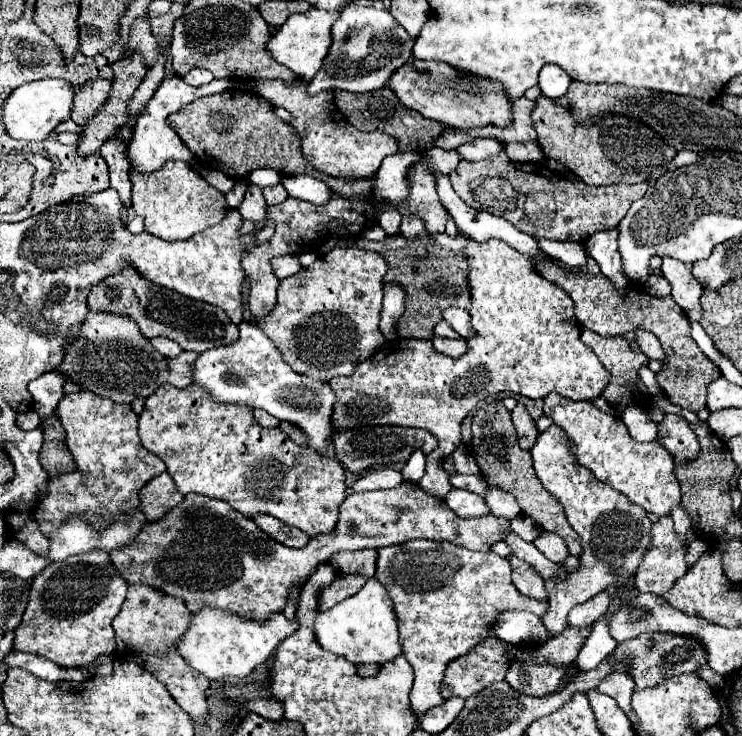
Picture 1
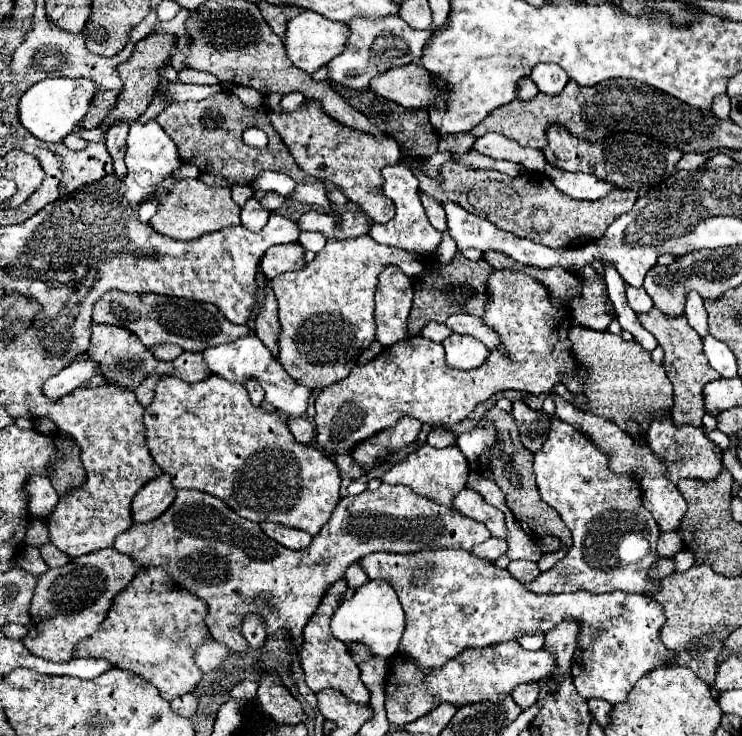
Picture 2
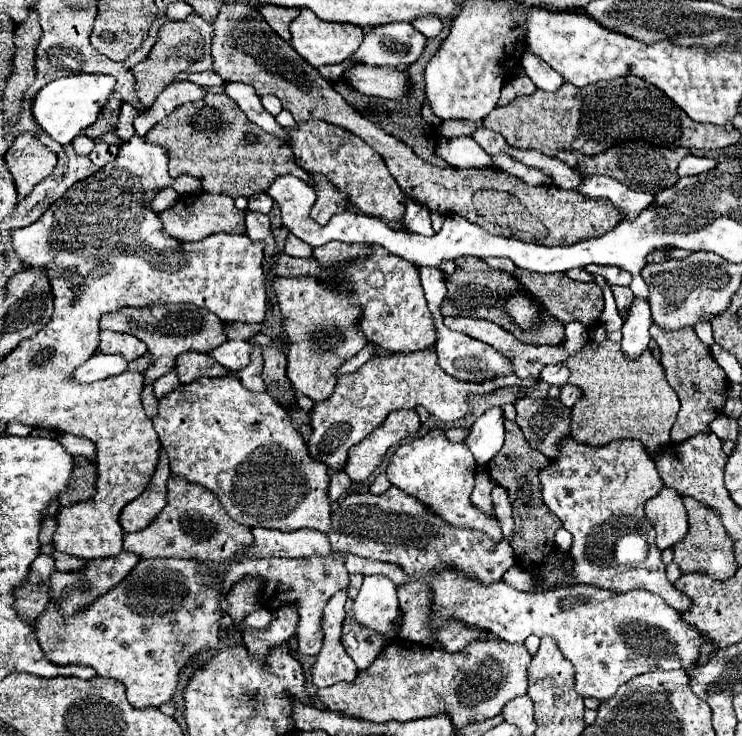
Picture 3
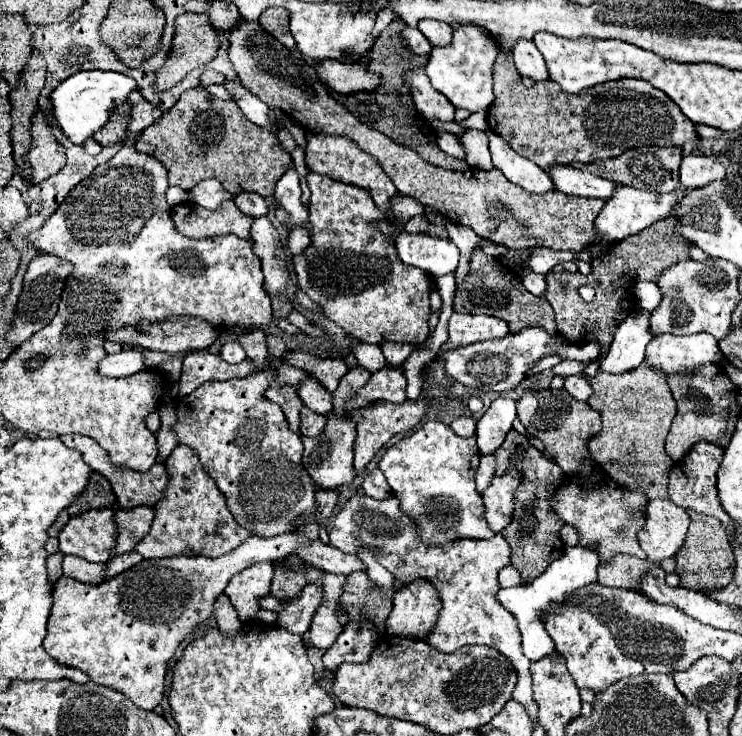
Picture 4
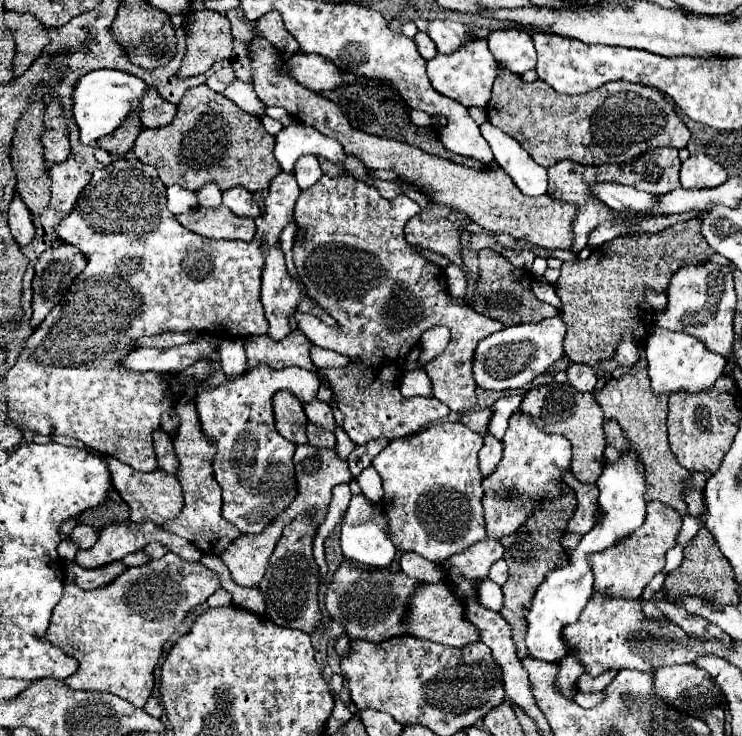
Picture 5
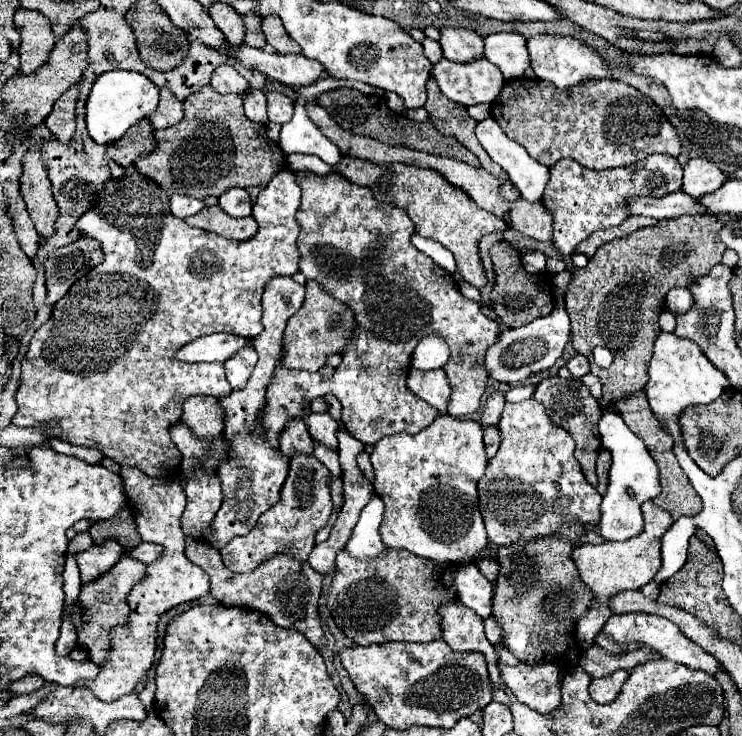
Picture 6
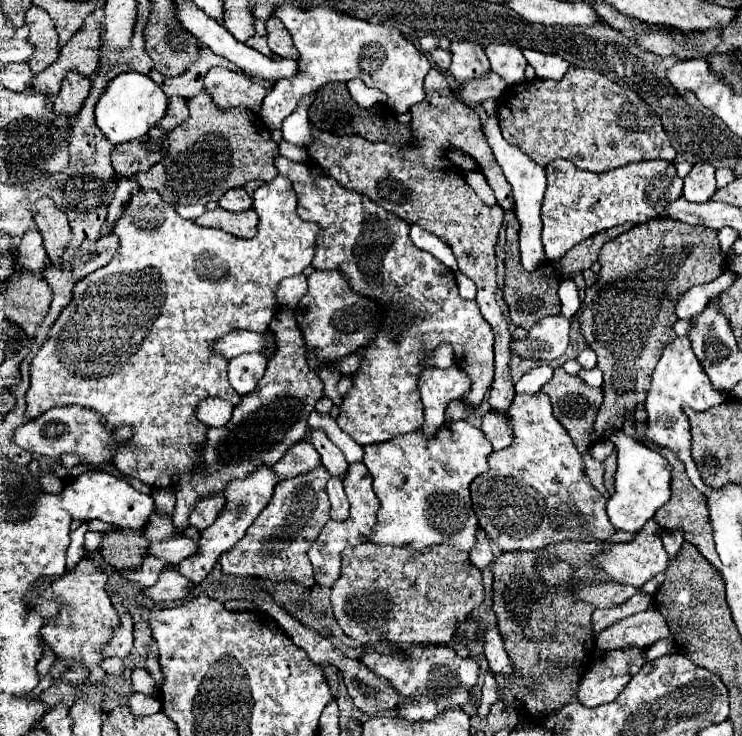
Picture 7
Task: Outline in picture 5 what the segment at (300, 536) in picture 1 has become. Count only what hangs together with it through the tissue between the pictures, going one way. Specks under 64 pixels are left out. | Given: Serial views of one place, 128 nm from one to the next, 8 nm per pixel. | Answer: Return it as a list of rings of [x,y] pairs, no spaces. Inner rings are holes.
[[[174,552],[138,568],[126,568],[112,584],[96,590],[64,584],[64,596],[56,604],[46,632],[52,646],[80,662],[78,672],[64,682],[72,690],[112,692],[142,708],[152,696],[154,668],[166,642],[188,612],[204,604],[218,588],[220,578],[214,570],[200,562],[186,562]]]

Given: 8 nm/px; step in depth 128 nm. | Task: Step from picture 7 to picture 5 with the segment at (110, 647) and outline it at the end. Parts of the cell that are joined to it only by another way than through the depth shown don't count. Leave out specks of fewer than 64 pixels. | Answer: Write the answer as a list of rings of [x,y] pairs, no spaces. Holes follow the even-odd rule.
[[[70,562],[68,566],[70,566],[72,574],[74,574],[76,584],[78,584],[80,588],[84,588],[84,590],[92,590],[92,588],[100,588],[100,586],[104,586],[104,584],[110,584],[112,578],[120,576],[120,572],[126,570],[126,566],[120,564],[120,562],[110,562],[110,564],[106,564],[106,566],[90,568],[90,570],[78,566],[76,562]]]

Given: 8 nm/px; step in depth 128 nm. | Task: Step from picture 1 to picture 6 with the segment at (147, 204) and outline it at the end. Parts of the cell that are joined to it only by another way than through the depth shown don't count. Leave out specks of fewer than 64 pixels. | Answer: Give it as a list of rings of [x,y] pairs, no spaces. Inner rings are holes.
[[[220,206],[204,208],[198,214],[184,218],[184,222],[188,226],[194,226],[194,228],[200,228],[200,230],[224,236],[228,240],[248,240],[258,230],[258,224],[252,216],[234,218],[234,216],[228,216]]]

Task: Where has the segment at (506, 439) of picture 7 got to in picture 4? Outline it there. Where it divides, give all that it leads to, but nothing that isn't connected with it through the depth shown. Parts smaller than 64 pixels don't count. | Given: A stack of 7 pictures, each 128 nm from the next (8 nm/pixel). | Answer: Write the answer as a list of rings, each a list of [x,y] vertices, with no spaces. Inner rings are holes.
[[[492,454],[480,458],[480,468],[476,472],[476,490],[478,492],[484,492],[490,486],[490,480],[494,478],[494,466],[496,464],[492,460]]]

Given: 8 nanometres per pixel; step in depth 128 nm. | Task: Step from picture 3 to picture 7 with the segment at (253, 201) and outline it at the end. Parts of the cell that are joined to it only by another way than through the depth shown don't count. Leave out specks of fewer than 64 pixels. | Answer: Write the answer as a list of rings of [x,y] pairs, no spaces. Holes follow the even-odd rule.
[[[230,188],[220,200],[218,204],[228,210],[228,212],[244,212],[252,208],[252,198],[246,194],[244,188]]]

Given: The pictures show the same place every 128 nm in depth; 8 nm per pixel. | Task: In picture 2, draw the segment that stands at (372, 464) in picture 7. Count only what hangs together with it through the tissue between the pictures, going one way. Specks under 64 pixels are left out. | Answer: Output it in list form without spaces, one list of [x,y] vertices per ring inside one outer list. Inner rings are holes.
[[[424,444],[420,450],[412,452],[404,462],[396,464],[390,472],[386,472],[382,476],[382,482],[410,486],[418,494],[424,494],[436,500],[438,504],[452,508],[452,498],[466,486],[466,478],[468,478],[468,462],[464,460],[464,456],[458,452],[456,446],[438,450],[438,448],[432,448],[430,444]],[[491,537],[487,541],[474,546],[471,552],[479,558],[486,558],[494,562],[502,554],[506,554],[506,550],[508,550],[508,544],[504,540]]]

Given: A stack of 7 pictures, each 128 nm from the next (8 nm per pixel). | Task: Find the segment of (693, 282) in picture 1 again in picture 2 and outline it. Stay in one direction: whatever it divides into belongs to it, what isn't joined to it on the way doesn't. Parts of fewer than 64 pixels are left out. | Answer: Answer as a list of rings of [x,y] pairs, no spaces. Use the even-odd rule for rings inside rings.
[[[690,290],[690,292],[686,294],[684,314],[686,314],[686,318],[688,318],[688,324],[690,324],[700,336],[706,336],[706,334],[708,334],[708,322],[706,322],[704,300],[702,300],[700,294],[696,294],[694,290]]]

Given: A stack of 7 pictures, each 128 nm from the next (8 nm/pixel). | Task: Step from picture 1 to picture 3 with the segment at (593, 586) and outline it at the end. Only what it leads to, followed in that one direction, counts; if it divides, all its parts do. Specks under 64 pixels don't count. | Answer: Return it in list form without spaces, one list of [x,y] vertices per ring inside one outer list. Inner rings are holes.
[[[572,436],[560,440],[558,454],[546,468],[540,470],[542,482],[542,500],[544,504],[560,518],[562,526],[572,534],[570,558],[574,560],[568,572],[570,576],[562,578],[560,586],[576,586],[576,584],[592,584],[598,588],[606,588],[612,592],[630,592],[630,590],[648,590],[658,594],[668,606],[674,610],[686,610],[690,604],[688,596],[676,592],[676,588],[668,582],[664,572],[664,562],[660,560],[660,550],[654,542],[656,532],[644,514],[644,504],[648,498],[656,496],[664,486],[662,478],[658,478],[658,470],[654,460],[648,456],[646,448],[638,440],[614,440],[606,446],[592,448],[588,444],[572,440]],[[514,566],[512,570],[508,570],[504,574],[504,580],[516,590],[534,590],[536,588],[536,578],[530,576],[528,572],[524,572],[520,566]]]

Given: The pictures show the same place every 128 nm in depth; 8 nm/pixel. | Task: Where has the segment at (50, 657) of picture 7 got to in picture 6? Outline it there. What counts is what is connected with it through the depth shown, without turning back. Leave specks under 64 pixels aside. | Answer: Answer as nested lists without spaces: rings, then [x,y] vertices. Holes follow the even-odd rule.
[[[30,674],[30,676],[24,676],[24,678],[20,678],[18,682],[14,682],[14,684],[8,684],[8,692],[10,694],[30,694],[30,692],[34,692],[34,690],[38,690],[38,688],[42,688],[44,686],[44,678],[42,676],[36,676],[36,674]]]

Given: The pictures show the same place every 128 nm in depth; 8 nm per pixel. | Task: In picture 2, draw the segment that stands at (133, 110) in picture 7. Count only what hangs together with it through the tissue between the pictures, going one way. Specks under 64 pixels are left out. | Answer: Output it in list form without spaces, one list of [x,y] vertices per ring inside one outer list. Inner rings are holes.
[[[46,78],[32,84],[18,102],[20,124],[38,140],[44,142],[62,142],[68,136],[78,120],[82,120],[90,108],[92,96],[98,92],[92,80],[70,80],[70,78]]]

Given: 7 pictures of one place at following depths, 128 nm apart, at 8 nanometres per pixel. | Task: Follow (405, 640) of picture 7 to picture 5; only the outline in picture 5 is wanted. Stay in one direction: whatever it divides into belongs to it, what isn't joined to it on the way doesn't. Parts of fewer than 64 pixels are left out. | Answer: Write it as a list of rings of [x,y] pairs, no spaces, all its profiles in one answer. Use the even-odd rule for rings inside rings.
[[[342,562],[334,574],[334,582],[328,586],[326,610],[334,620],[344,624],[346,634],[352,640],[382,642],[404,634],[404,628],[400,628],[400,616],[404,616],[404,608],[408,608],[408,596],[416,584],[418,580],[408,578],[404,572],[392,574],[388,568],[366,572],[350,562]]]

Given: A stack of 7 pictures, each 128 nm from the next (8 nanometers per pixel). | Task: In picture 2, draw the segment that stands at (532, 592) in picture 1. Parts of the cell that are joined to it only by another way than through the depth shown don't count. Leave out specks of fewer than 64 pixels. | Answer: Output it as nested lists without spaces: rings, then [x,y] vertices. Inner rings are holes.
[[[512,560],[508,564],[508,572],[522,584],[530,584],[540,574],[536,562],[528,562],[528,560]]]

